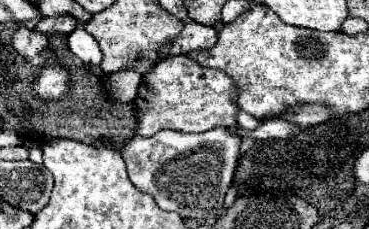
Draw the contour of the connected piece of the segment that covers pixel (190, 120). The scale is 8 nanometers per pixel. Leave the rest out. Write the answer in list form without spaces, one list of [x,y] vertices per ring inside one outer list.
[[[176,55],[162,59],[142,77],[136,107],[138,107],[138,135],[152,137],[162,129],[176,129],[186,133],[200,133],[214,127],[238,125],[236,105],[238,89],[224,71],[202,67],[188,55]]]

